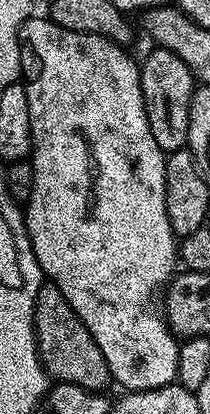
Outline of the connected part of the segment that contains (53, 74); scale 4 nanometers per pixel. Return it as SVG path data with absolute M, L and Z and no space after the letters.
M32 17L24 21L19 30L19 66L21 79L29 97L29 117L31 118L31 154L33 165L33 193L25 200L25 218L27 236L31 239L33 253L37 257L37 265L50 282L65 293L65 301L77 313L79 320L89 329L93 341L97 341L97 349L105 353L105 365L109 365L109 373L114 382L127 387L128 392L148 391L164 387L176 382L178 373L178 353L180 340L174 331L167 326L162 310L155 308L155 294L162 292L170 284L177 268L177 236L169 225L169 213L165 209L165 165L167 155L153 141L153 133L149 129L149 121L145 113L145 101L141 93L139 80L140 64L131 60L126 46L114 43L100 35L81 33L73 29L65 29L57 25L49 17Z

